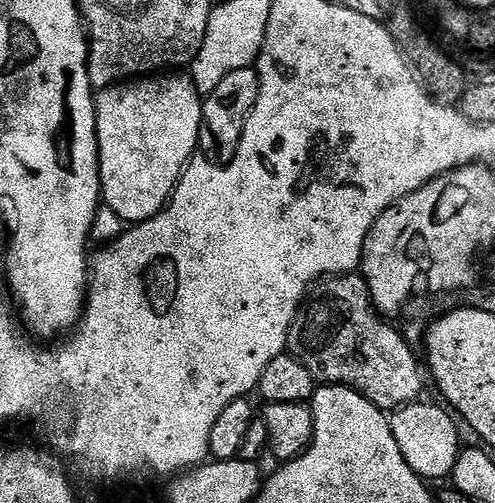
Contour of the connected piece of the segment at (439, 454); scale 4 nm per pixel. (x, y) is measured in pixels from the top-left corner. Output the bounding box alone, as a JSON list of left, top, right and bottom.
[390,399,460,483]

